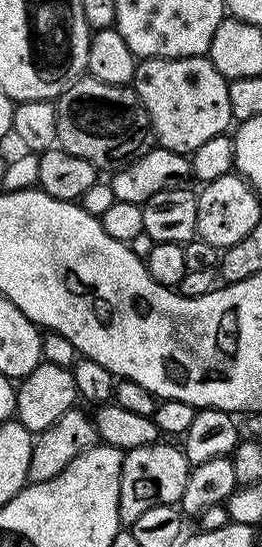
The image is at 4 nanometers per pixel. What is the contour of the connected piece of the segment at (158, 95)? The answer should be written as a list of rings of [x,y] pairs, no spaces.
[[[200,56],[197,58],[145,58],[136,65],[133,89],[139,93],[139,98],[147,110],[147,114],[151,117],[151,126],[155,130],[156,143],[158,143],[162,149],[172,150],[178,154],[185,154],[189,156],[197,148],[201,148],[201,144],[206,144],[208,140],[213,140],[213,136],[228,133],[233,119],[231,113],[229,112],[229,88],[227,87],[227,83],[228,79],[223,78],[221,76],[221,72],[217,72],[217,68],[213,68],[211,59],[206,56]]]

